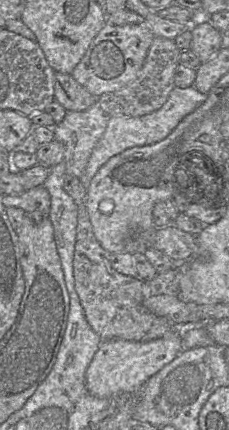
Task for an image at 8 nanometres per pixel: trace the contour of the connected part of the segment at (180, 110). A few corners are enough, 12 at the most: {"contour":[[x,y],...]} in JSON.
{"contour":[[175,86],[139,117],[111,116],[83,175],[87,187],[111,157],[163,140],[207,94]]}

